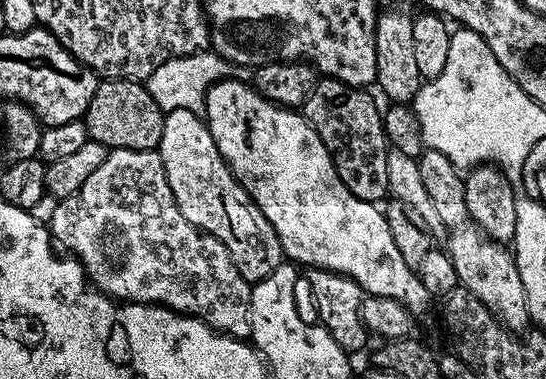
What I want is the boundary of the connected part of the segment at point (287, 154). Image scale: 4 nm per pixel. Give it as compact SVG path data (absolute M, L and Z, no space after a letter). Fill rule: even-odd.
M237 79L221 80L215 86L211 86L211 90L205 99L203 119L209 125L211 138L215 138L215 146L219 150L219 154L227 162L231 174L244 186L247 194L259 206L259 210L263 210L263 218L267 218L267 222L271 222L271 226L281 243L282 253L290 261L296 262L305 268L326 268L328 272L338 272L344 276L349 276L360 286L362 293L398 300L412 316L421 318L421 315L429 308L431 297L428 290L423 286L423 282L417 276L416 271L409 268L407 262L403 262L402 256L399 255L395 241L391 238L391 230L387 230L386 213L384 211L380 212L377 209L380 207L374 201L355 198L355 194L351 194L351 190L347 190L347 186L343 186L343 178L339 178L339 174L331 162L331 154L327 154L327 146L323 146L319 134L315 134L315 130L308 124L300 111L292 108L281 108L279 105L273 104L267 98L263 98L252 83L245 81L244 84L243 81Z

